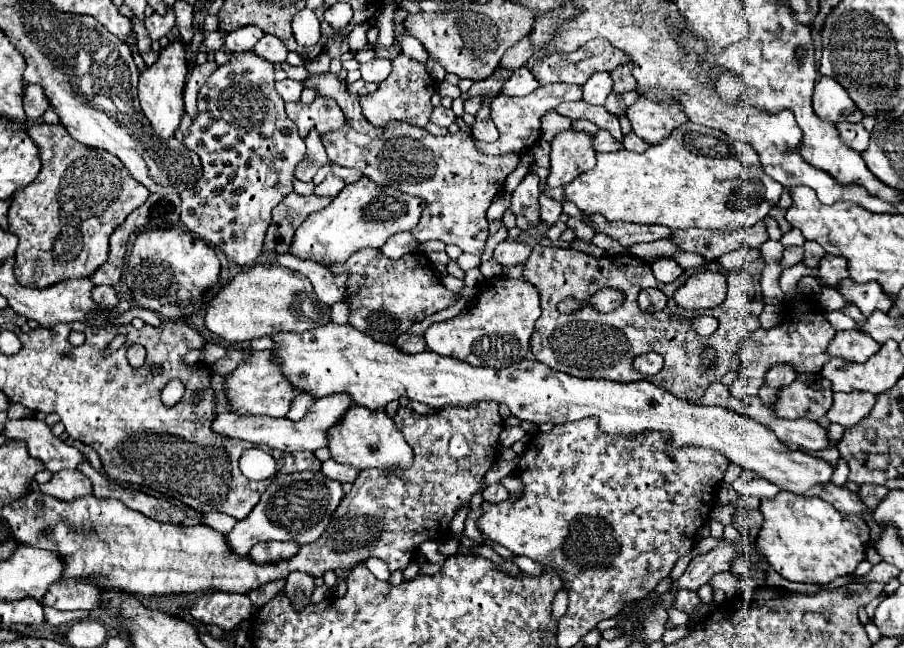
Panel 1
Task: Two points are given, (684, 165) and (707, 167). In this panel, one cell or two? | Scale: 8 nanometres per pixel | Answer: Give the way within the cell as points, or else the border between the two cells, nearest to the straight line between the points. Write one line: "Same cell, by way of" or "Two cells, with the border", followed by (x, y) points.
Same cell, by way of (694, 176)

